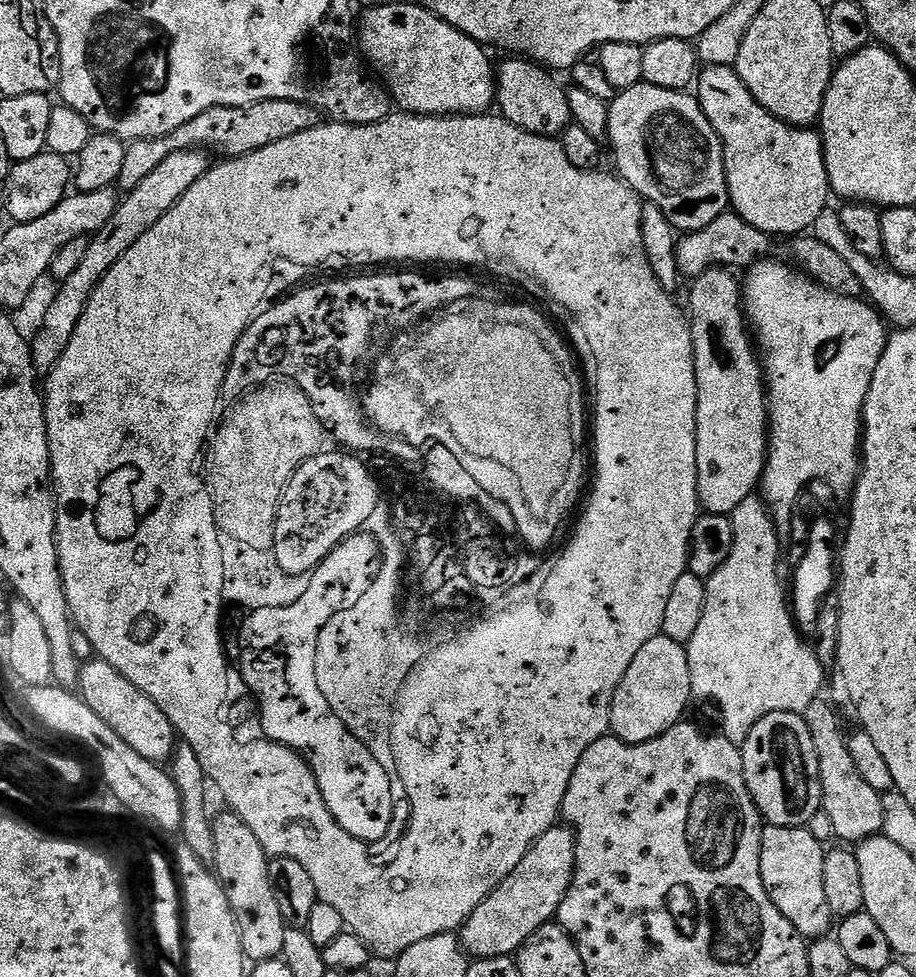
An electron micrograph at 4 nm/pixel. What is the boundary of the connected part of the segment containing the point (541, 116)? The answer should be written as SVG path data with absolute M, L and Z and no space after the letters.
M504 58L494 72L496 78L495 107L499 115L514 126L539 136L559 137L572 123L570 102L565 85L555 80L549 69L527 58Z

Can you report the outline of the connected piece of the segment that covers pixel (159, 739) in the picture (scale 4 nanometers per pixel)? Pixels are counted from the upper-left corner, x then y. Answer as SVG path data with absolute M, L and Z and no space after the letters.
M99 658L84 662L77 687L79 695L94 714L98 714L98 718L106 722L142 758L159 765L171 759L178 744L171 722L148 695L142 694L132 682L123 678L114 666Z

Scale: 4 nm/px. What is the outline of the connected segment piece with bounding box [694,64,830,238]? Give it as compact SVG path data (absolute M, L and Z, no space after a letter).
M727 64L707 65L695 81L694 95L724 146L728 199L734 211L773 238L807 233L830 204L824 141L819 131L795 128L774 118L752 97L735 67Z

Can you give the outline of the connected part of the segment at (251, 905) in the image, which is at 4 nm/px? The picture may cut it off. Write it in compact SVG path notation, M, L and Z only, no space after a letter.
M224 810L212 822L214 834L214 858L212 864L217 880L224 887L226 898L236 916L236 925L240 931L240 941L245 957L249 961L275 960L283 957L282 942L286 942L286 930L290 927L282 918L278 907L278 898L270 882L268 853L262 850L254 830L242 822L231 810Z

